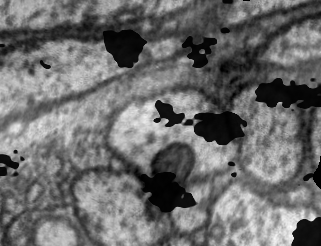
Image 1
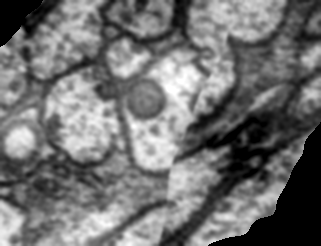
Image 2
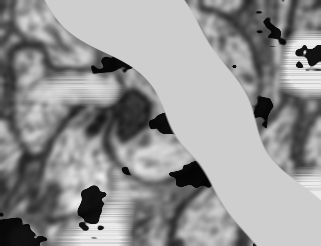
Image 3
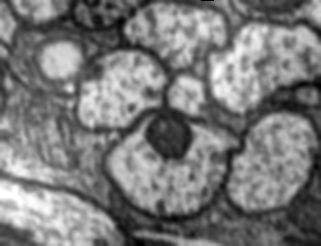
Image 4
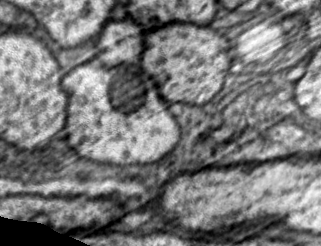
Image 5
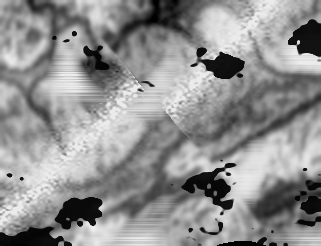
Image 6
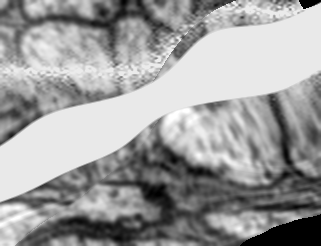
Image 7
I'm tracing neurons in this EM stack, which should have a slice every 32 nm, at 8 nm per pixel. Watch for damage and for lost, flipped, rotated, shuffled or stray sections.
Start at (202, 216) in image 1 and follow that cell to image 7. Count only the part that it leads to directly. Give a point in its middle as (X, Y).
(134, 37)

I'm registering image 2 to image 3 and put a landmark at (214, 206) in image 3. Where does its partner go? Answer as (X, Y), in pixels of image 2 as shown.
(182, 181)

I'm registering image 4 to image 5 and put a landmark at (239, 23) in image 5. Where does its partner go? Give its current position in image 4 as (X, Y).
(91, 40)

